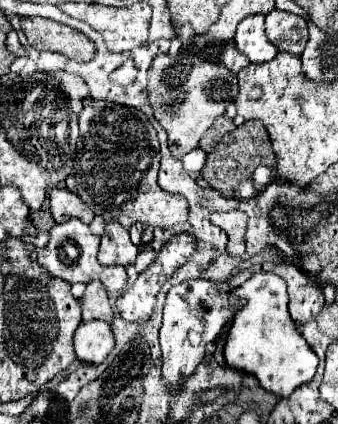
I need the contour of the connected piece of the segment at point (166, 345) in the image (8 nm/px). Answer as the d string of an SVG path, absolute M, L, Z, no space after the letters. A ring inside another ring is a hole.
M190 279L174 285L166 295L164 319L160 327L160 349L162 349L162 377L168 381L170 389L176 391L180 379L194 373L204 357L206 345L212 343L222 327L234 317L238 305L232 305L232 285L228 281L210 279Z

